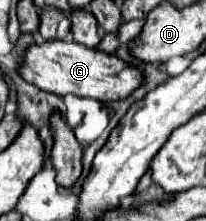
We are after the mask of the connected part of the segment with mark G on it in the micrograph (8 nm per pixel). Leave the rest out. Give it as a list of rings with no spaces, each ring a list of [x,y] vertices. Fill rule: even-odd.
[[[45,41],[41,45],[31,45],[25,53],[25,63],[21,65],[21,77],[47,93],[71,93],[77,97],[93,97],[99,101],[125,99],[143,85],[143,73],[137,65],[123,61],[117,55],[65,41]]]

